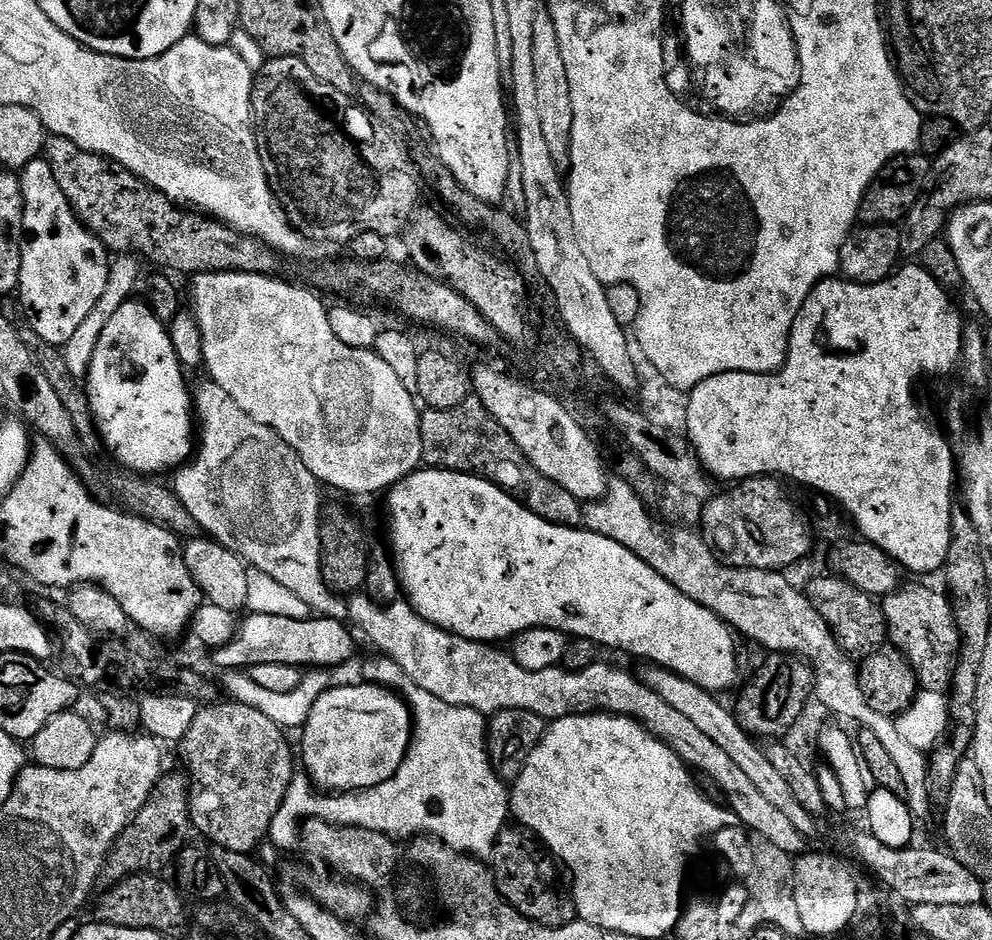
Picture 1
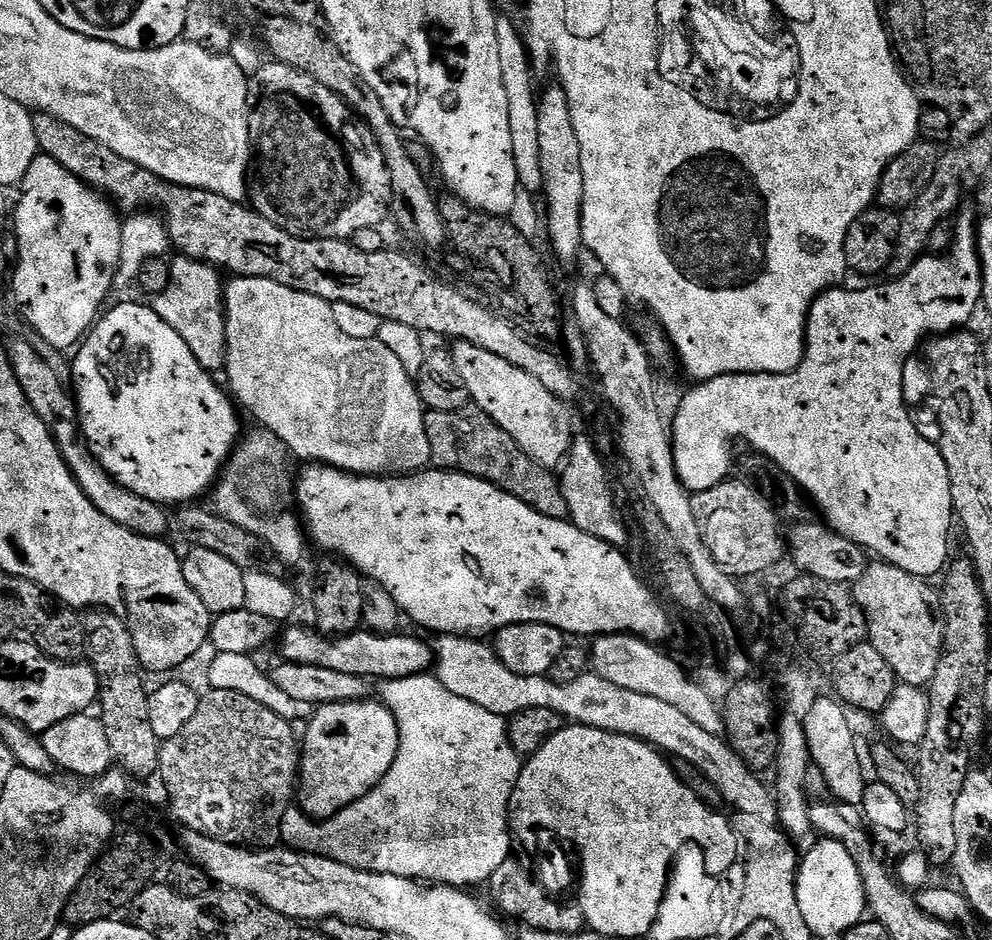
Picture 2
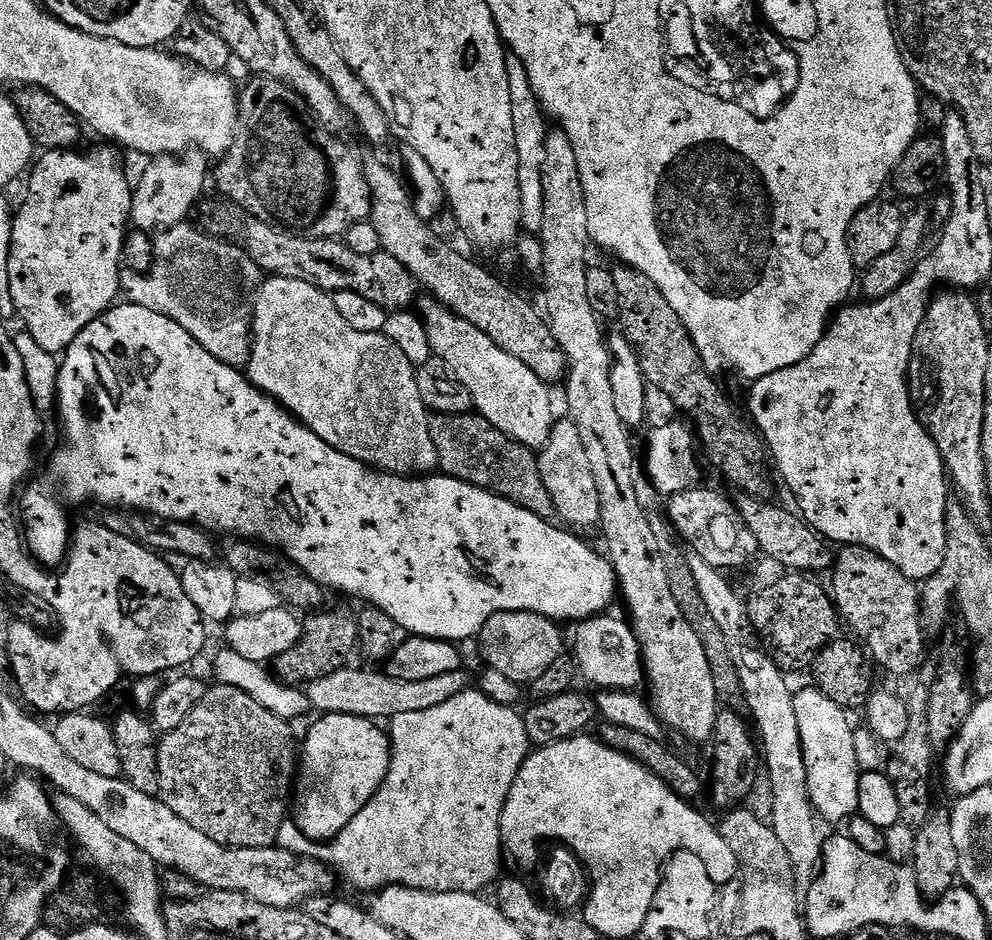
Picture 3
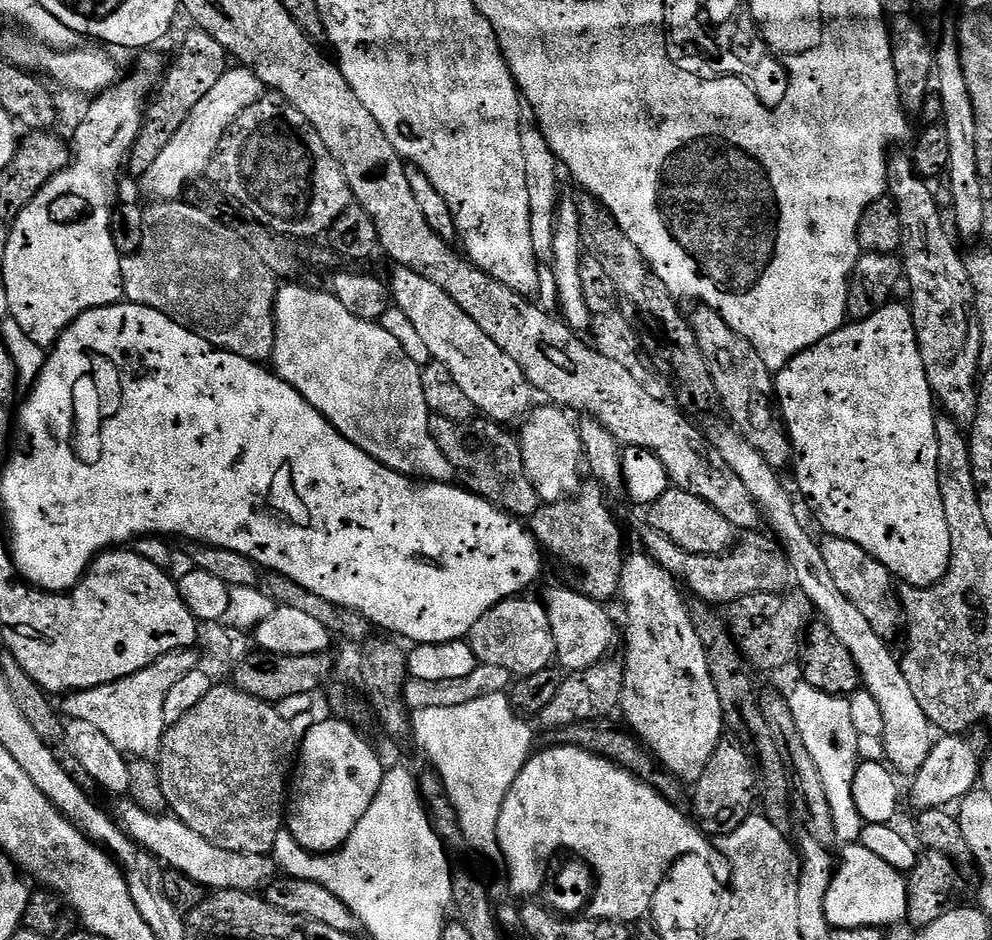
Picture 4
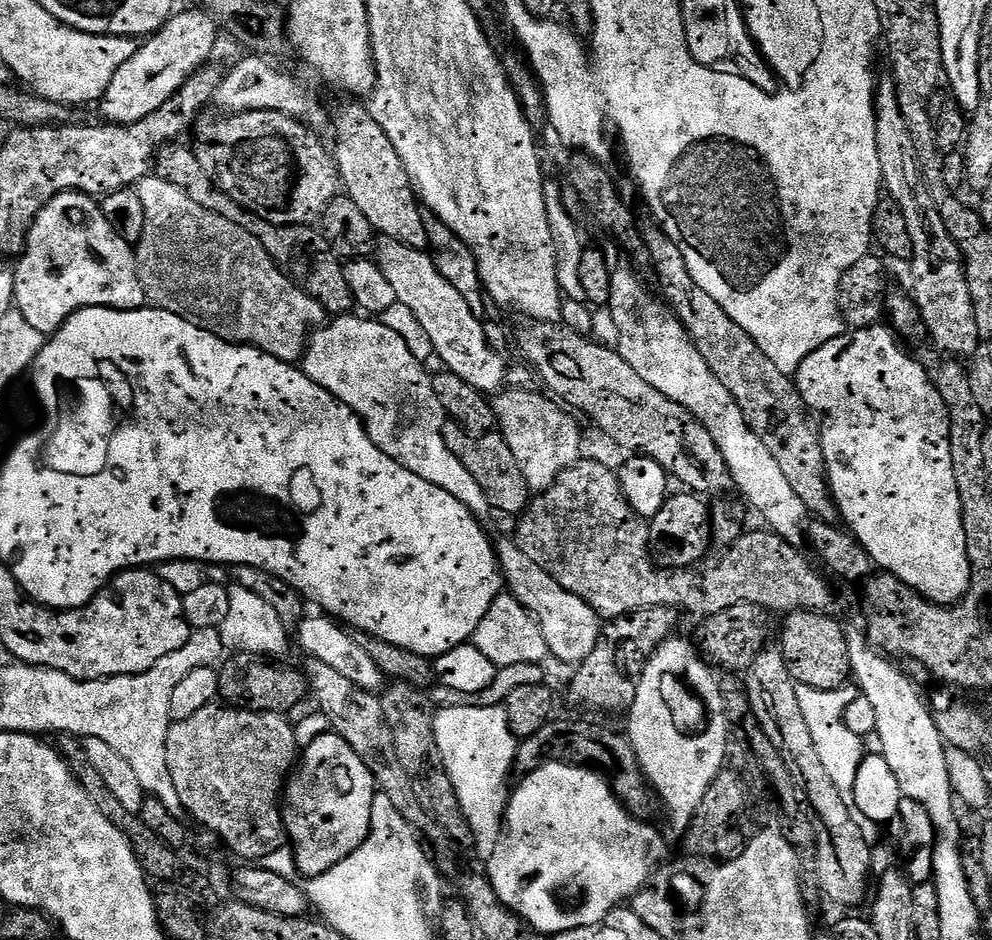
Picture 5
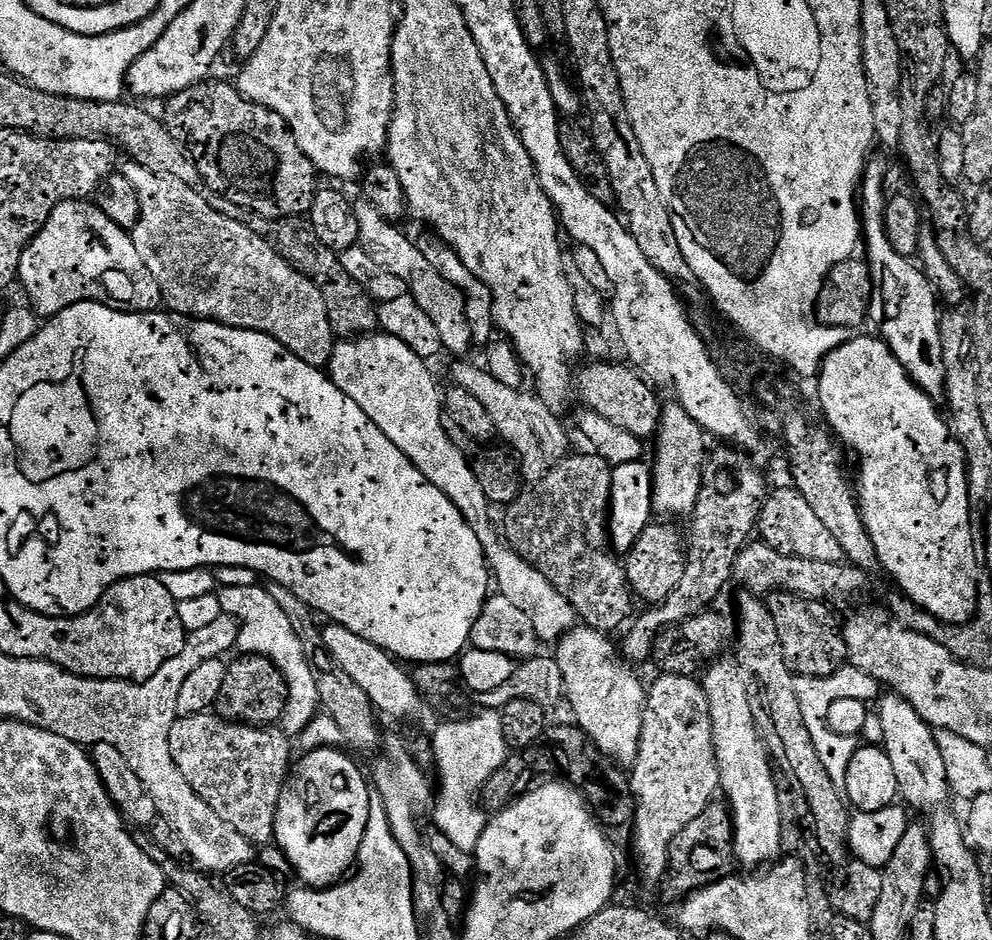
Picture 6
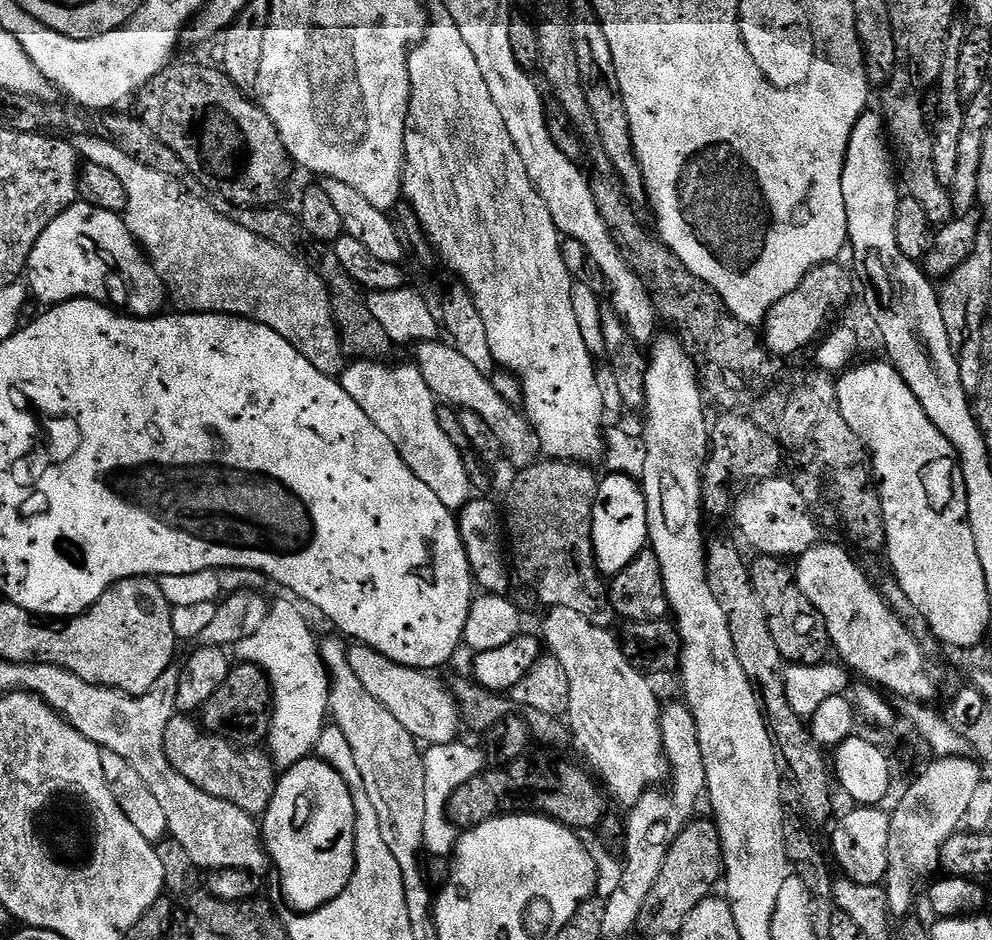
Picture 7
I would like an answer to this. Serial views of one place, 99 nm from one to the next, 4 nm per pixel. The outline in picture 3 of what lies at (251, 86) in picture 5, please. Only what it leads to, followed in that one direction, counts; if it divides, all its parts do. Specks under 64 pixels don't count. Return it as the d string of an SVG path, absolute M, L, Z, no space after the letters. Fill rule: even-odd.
M196 150L177 158L165 154L153 159L152 164L137 179L132 193L132 214L130 224L133 229L149 234L157 230L172 228L189 219L196 199L204 192L204 183L210 180L209 157L203 151ZM196 152L196 153L194 153ZM193 155L193 156L192 156ZM156 228L156 229L155 229Z

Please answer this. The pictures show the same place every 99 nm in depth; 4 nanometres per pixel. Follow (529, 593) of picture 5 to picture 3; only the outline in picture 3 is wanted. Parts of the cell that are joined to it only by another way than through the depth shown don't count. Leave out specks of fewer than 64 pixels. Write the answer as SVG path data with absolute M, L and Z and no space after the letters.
M613 614L592 616L577 623L574 659L579 675L584 676L600 690L636 690L645 683L644 654L636 634L627 619L619 620Z

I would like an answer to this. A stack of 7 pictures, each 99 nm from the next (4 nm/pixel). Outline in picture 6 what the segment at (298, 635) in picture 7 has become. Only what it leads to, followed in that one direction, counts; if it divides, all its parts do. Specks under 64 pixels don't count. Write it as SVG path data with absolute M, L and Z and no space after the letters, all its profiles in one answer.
M236 584L233 588L223 588L219 589L218 595L224 607L224 615L234 617L240 624L236 648L244 654L253 652L270 658L270 662L274 662L274 666L278 666L278 670L282 670L282 674L286 678L288 701L284 711L282 729L289 738L296 738L299 732L304 732L311 726L316 712L321 711L318 682L314 682L312 667L308 656L304 653L302 642L298 638L298 634L294 634L294 626L290 626L290 618L286 616L282 606L278 606L278 602L274 602L267 587L247 588L244 584Z

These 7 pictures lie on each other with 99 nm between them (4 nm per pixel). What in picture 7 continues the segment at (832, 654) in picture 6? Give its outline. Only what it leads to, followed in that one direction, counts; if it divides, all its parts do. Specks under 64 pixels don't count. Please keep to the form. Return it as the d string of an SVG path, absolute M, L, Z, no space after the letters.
M760 554L755 558L757 560L753 559L750 564L752 585L760 595L774 634L774 642L778 642L778 650L784 655L785 661L793 664L825 663L827 656L824 655L830 652L828 624L814 602L810 602L810 598L806 598L800 589L793 565L774 556Z

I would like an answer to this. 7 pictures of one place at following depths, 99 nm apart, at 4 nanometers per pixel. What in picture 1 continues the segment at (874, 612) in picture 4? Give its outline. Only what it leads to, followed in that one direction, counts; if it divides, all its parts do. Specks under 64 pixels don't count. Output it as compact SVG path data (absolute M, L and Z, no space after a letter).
M912 584L909 588L901 586L895 592L883 597L882 607L884 621L888 624L888 640L891 647L908 659L910 666L916 672L919 687L925 692L947 693L960 654L960 631L952 613L951 599L943 591L940 592L935 592L932 588L923 588L920 584Z

